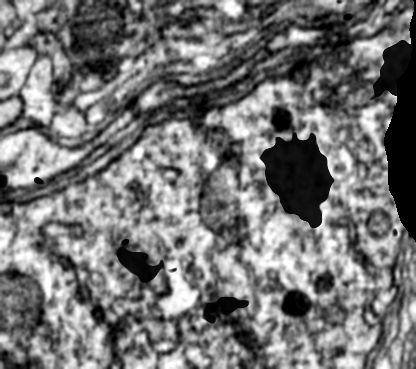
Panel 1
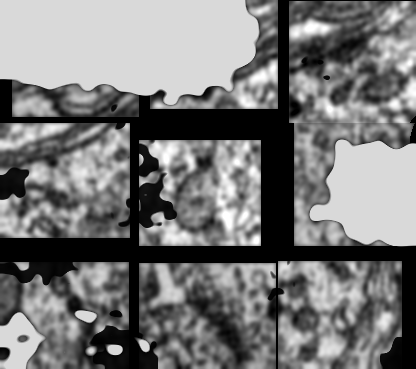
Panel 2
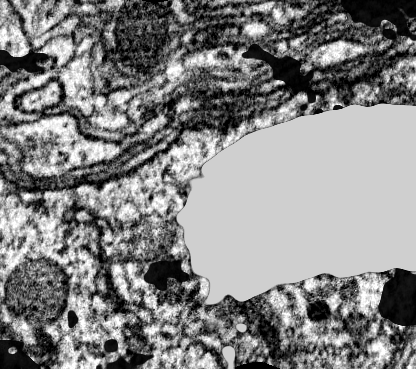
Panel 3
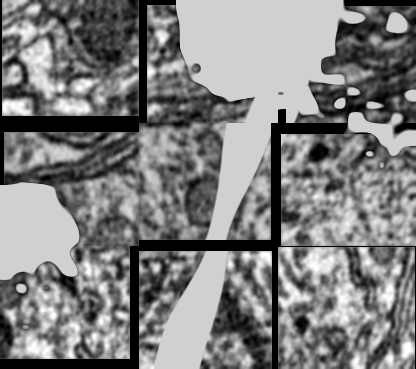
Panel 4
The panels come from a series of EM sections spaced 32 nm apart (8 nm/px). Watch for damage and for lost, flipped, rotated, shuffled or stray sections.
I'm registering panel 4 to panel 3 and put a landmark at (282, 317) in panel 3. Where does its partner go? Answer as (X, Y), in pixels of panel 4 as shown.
(265, 333)

